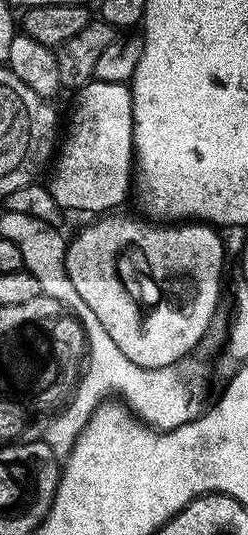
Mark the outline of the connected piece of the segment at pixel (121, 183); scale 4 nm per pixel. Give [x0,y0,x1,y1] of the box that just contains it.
[46,78,136,213]

